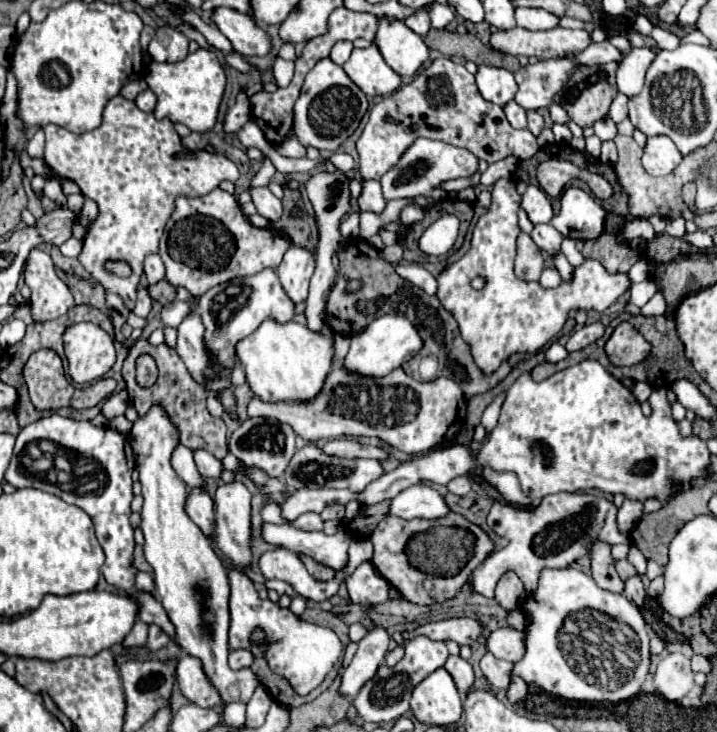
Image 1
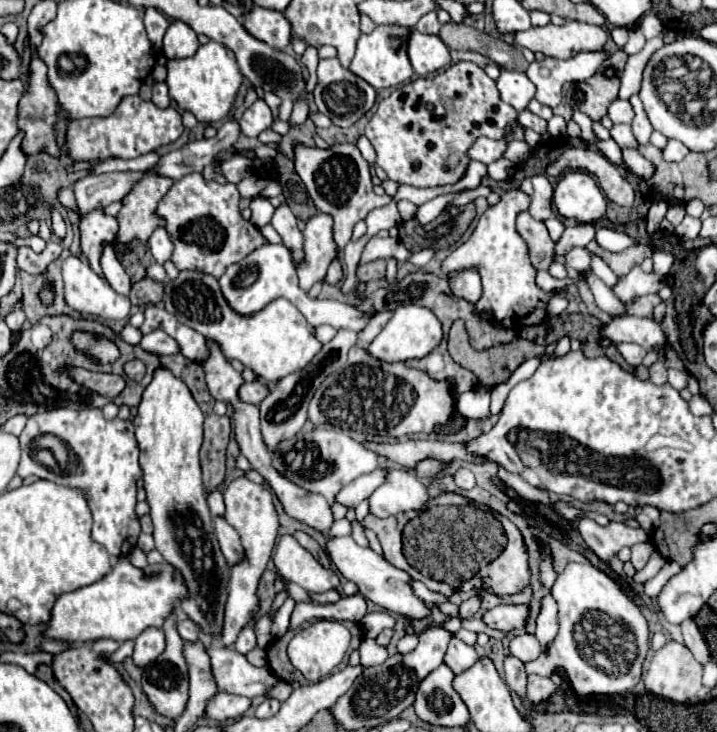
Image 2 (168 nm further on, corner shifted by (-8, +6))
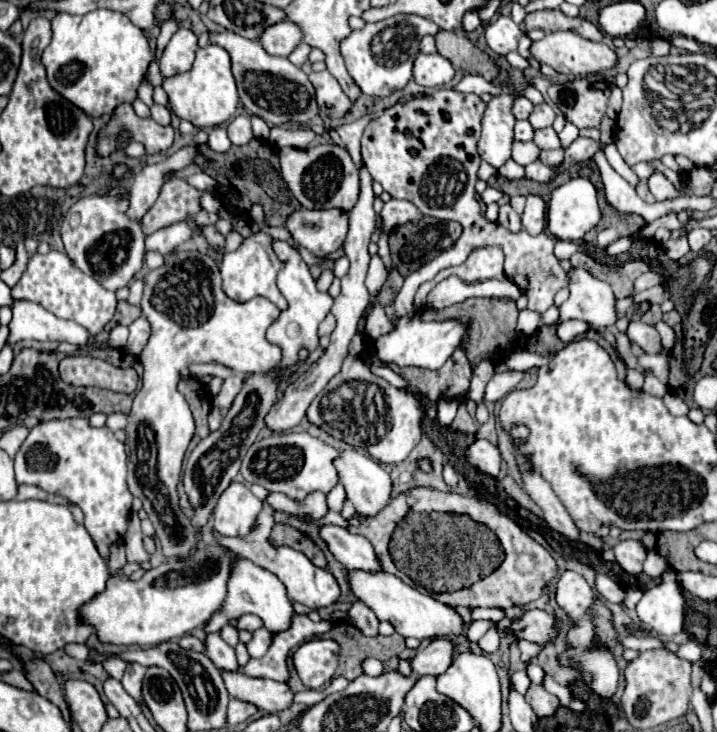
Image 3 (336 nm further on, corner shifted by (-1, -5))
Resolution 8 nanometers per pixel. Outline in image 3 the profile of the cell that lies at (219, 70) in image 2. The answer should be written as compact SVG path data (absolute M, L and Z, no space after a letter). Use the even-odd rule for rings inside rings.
M208 44L206 48L198 48L192 70L184 74L176 74L172 78L164 78L162 88L168 94L170 110L182 118L192 122L198 128L220 126L230 120L238 108L238 92L236 82L230 72L230 56L224 48L216 44Z

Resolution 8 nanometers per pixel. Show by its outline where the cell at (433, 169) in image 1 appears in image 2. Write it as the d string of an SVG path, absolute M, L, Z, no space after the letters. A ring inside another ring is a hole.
M479 137L475 145L471 147L471 159L491 163L495 159L501 159L507 149L505 139L489 139L489 137Z

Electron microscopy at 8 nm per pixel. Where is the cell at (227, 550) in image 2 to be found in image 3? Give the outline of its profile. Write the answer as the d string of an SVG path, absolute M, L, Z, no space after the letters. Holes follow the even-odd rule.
M234 558L232 562L232 572L228 578L228 594L224 600L224 608L220 608L220 612L216 612L212 616L212 620L206 626L206 632L214 632L224 628L226 624L230 624L232 620L238 620L242 614L256 614L262 618L264 626L276 634L282 632L290 626L294 610L292 610L292 602L286 596L286 588L284 584L266 568L260 568L256 564L252 564L246 558Z

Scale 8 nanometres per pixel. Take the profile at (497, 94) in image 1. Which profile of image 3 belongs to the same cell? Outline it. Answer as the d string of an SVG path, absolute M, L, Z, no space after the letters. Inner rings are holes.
M516 98L516 100L512 102L512 114L514 114L516 120L528 118L530 112L532 112L532 102L530 102L530 100L526 100L526 98Z

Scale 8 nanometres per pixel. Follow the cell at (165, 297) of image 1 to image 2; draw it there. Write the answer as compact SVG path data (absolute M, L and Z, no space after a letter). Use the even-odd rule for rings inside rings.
M145 277L131 287L129 299L131 299L131 305L137 305L137 307L145 307L149 303L159 303L163 299L163 285Z

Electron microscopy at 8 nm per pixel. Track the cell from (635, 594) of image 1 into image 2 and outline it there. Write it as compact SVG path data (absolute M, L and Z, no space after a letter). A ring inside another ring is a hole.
M651 541L633 545L633 547L631 547L631 563L633 563L633 567L635 567L637 571L643 569L645 563L647 563L647 559L649 559L649 555L651 555L653 551L655 551L655 547L653 547Z

